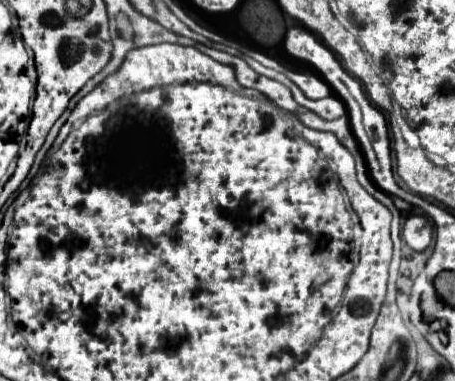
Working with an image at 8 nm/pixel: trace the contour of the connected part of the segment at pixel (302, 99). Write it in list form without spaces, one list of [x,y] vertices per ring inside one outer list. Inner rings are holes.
[[[298,87],[292,91],[294,95],[294,101],[310,111],[314,111],[318,117],[322,117],[324,121],[332,121],[332,119],[338,119],[342,115],[346,115],[346,107],[344,103],[338,99],[338,97],[324,97],[324,99],[318,99],[318,101],[312,101],[308,99]]]

